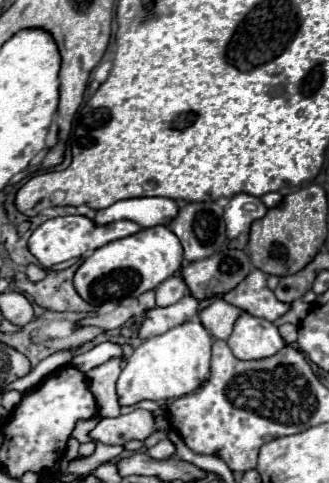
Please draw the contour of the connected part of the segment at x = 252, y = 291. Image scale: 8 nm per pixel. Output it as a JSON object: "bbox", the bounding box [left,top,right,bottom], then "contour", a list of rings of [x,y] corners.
{"bbox":[223,271,289,321],"contour":[[[253,271],[247,275],[247,279],[237,285],[233,291],[225,293],[223,297],[227,303],[241,307],[243,311],[267,319],[267,321],[275,321],[277,317],[281,317],[289,305],[283,305],[275,293],[267,287],[267,275],[263,271]]]}

